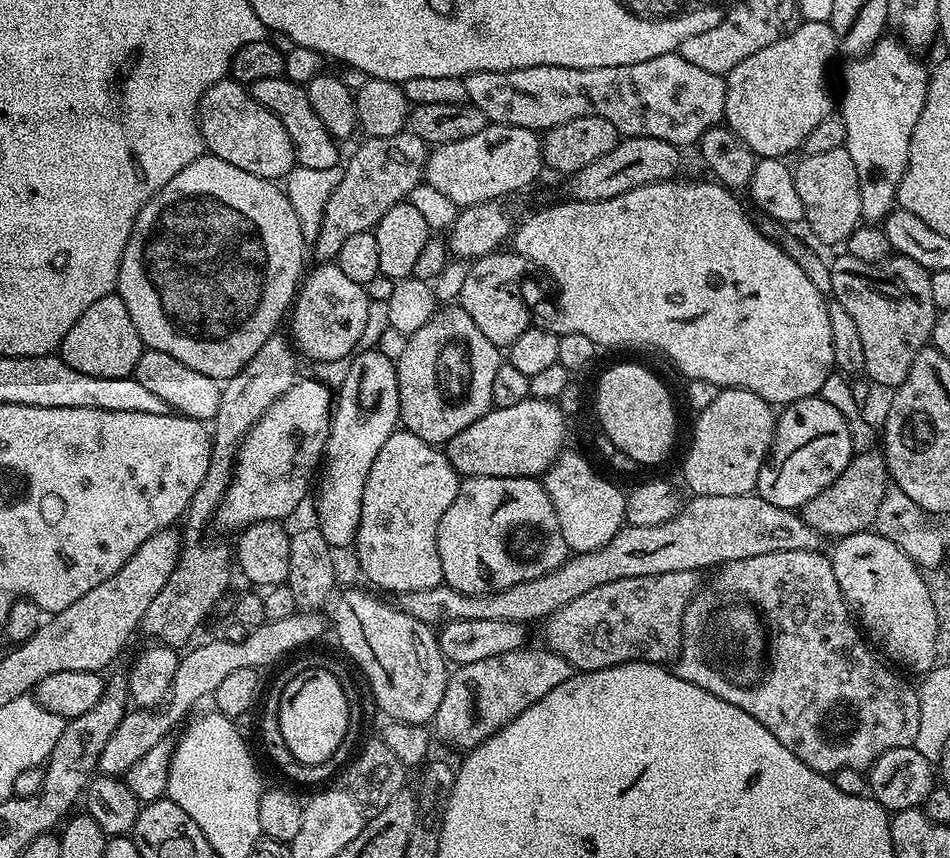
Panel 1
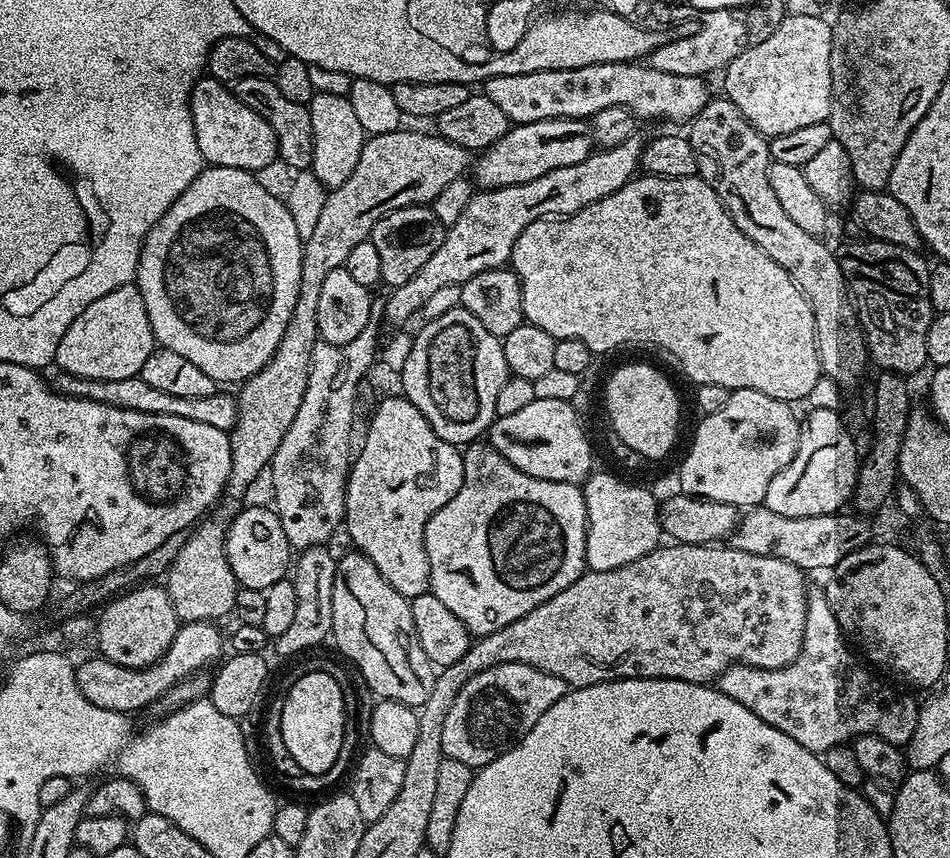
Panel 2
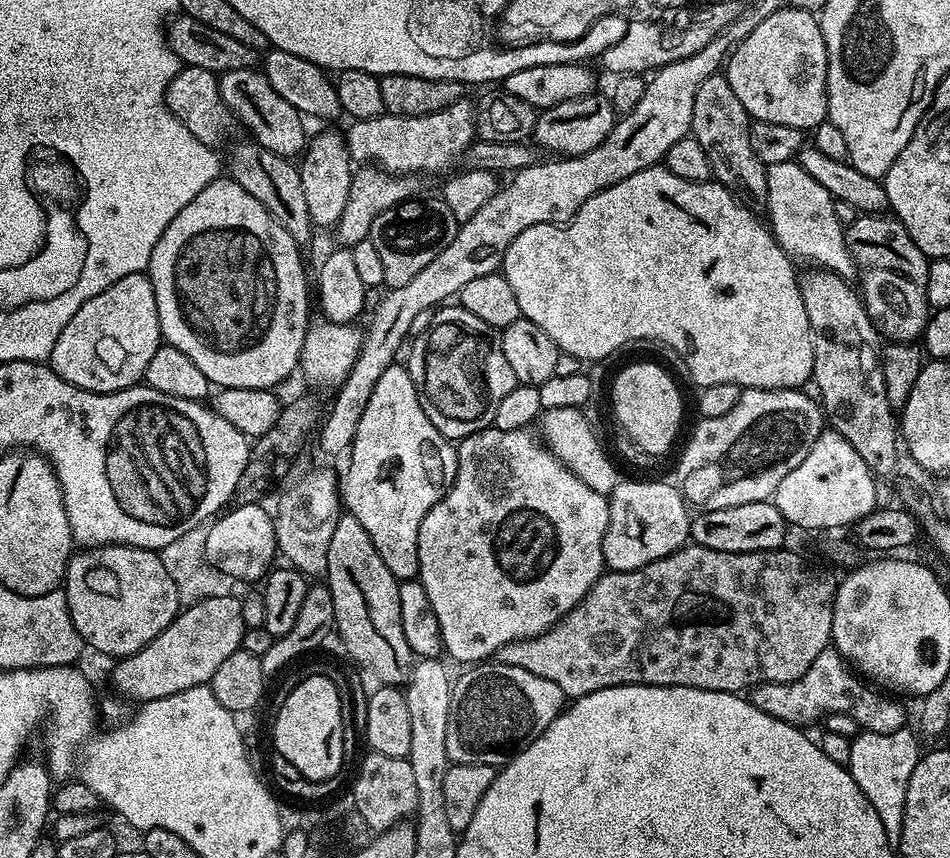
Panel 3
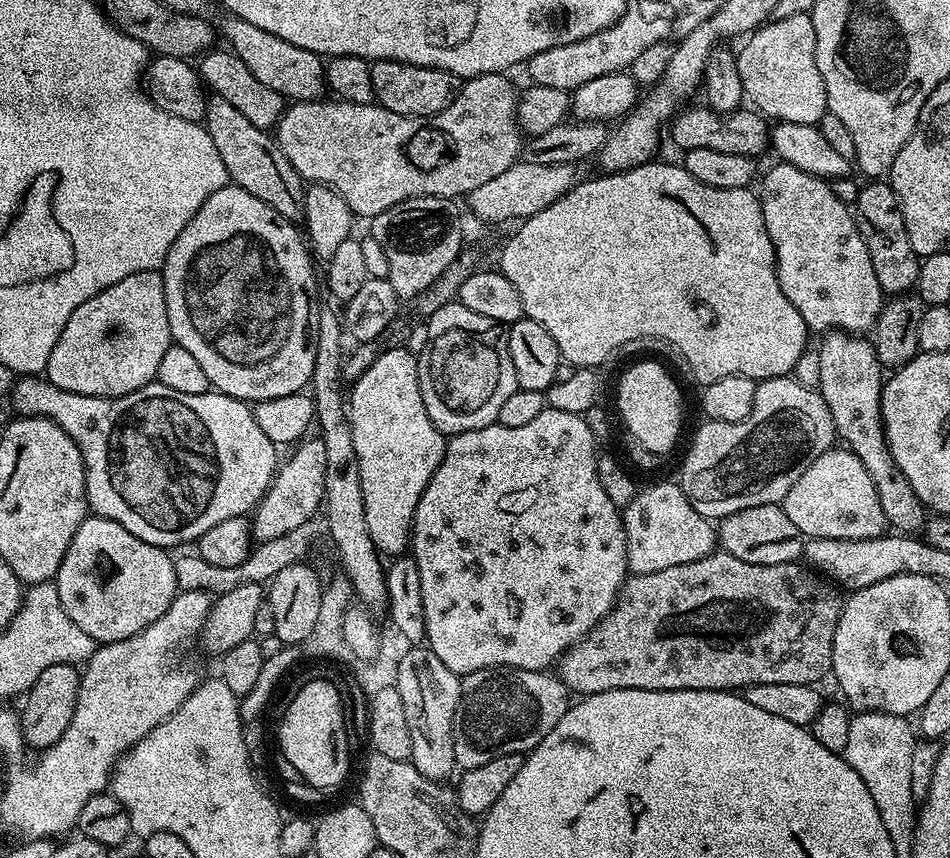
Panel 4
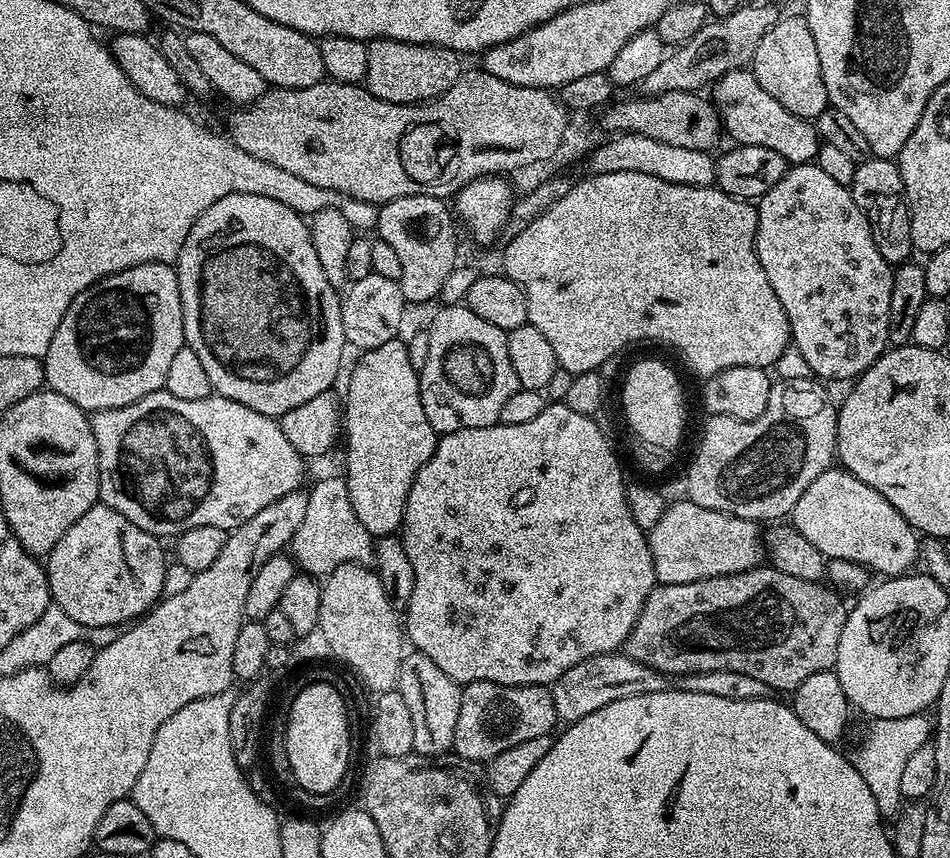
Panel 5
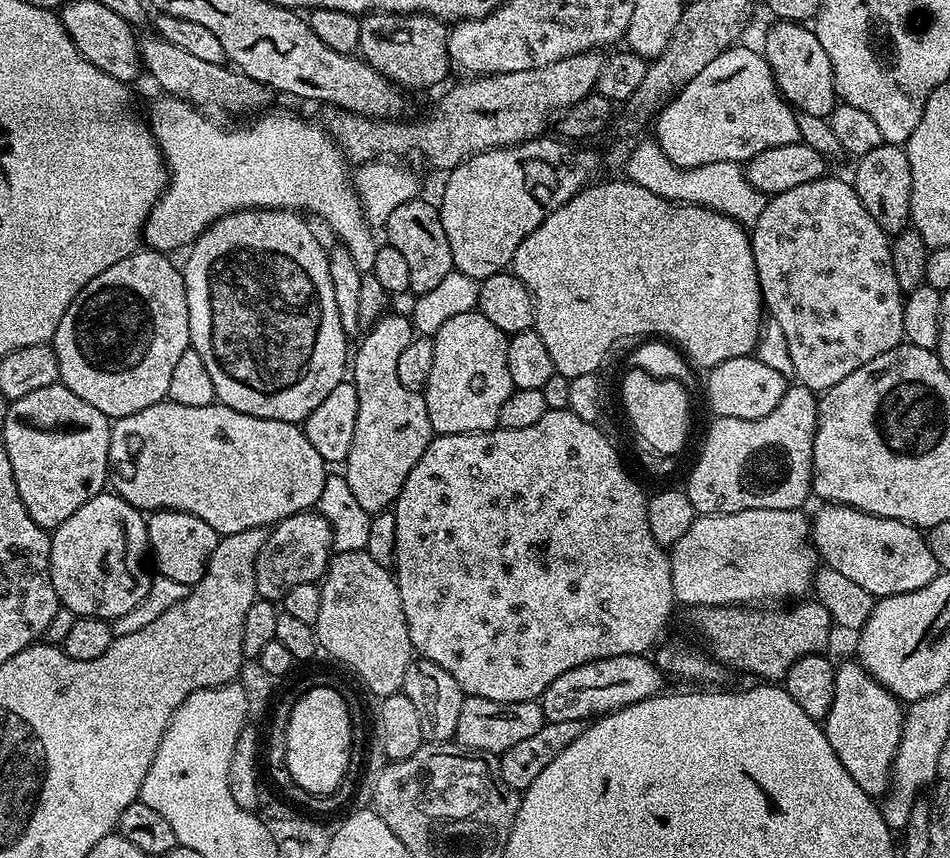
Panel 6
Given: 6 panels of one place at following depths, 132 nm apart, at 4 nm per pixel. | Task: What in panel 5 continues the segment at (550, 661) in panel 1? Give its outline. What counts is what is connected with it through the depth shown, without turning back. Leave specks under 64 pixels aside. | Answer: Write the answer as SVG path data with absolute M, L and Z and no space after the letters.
M470 682L463 685L460 690L460 705L458 706L458 726L454 726L454 742L452 747L455 755L461 756L464 760L473 762L487 762L493 760L498 754L502 754L502 750L510 750L514 746L518 746L518 742L530 742L530 738L538 738L539 736L547 736L553 730L552 727L557 727L556 711L554 710L554 698L551 691L542 684L515 684L514 686L506 686L498 682Z

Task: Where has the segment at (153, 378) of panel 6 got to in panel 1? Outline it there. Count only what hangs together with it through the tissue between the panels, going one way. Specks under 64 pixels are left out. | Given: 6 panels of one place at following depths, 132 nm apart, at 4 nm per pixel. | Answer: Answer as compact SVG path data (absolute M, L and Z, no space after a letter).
M113 294L98 298L98 302L94 302L94 306L90 306L74 326L70 326L70 334L66 334L61 342L58 355L82 374L122 378L135 373L141 351L140 335L126 310L126 302L122 302L119 294Z

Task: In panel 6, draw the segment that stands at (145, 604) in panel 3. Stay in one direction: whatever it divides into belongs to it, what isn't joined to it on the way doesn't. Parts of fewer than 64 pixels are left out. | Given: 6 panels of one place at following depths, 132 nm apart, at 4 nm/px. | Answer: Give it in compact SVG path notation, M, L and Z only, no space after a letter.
M115 491L99 492L86 506L78 506L66 522L62 522L51 533L52 545L48 561L50 562L50 578L60 599L61 605L70 609L73 617L97 616L100 620L114 621L129 610L134 610L138 602L150 590L153 573L150 571L150 549L148 546L148 521L145 513L130 506Z

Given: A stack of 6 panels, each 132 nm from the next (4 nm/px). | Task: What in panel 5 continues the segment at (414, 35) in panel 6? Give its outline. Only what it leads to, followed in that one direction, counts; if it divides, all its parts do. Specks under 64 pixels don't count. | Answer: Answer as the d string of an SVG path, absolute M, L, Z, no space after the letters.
M369 40L367 41L366 74L362 81L374 98L391 104L427 104L436 100L454 82L458 82L462 71L461 53L453 48L443 48L439 42L421 42L411 44L401 40Z

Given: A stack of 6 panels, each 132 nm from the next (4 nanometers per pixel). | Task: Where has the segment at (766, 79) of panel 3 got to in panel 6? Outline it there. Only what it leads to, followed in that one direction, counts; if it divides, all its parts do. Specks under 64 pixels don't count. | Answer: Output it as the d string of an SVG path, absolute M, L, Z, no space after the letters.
M776 20L766 34L763 54L768 61L772 78L780 95L792 105L796 112L805 112L827 118L838 103L834 86L834 70L822 42L818 42L815 31L807 23L794 20Z

